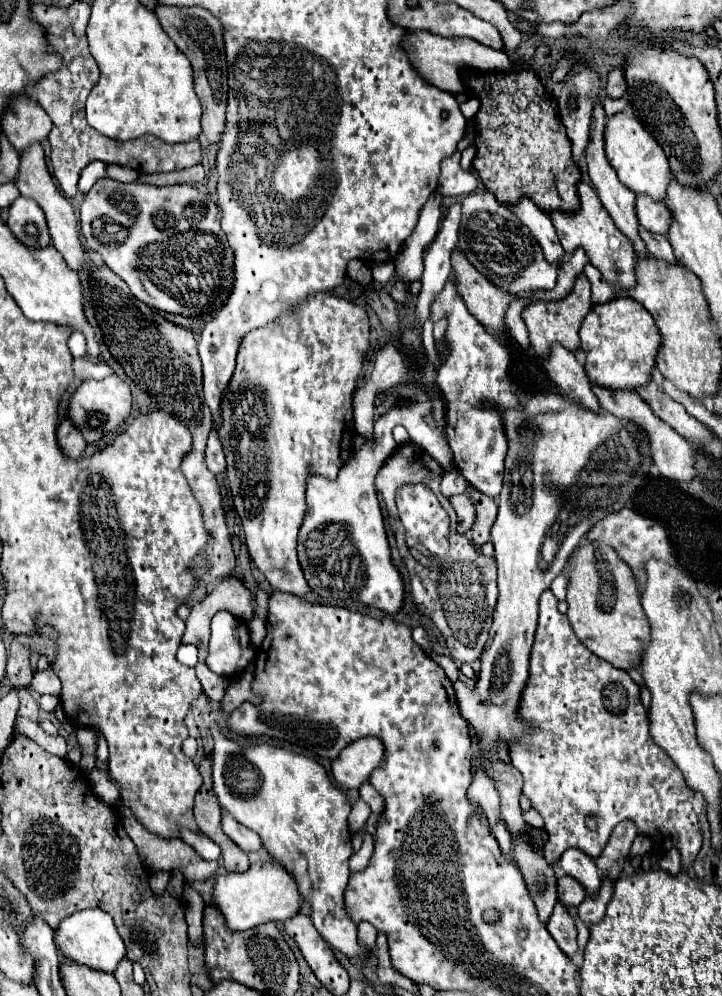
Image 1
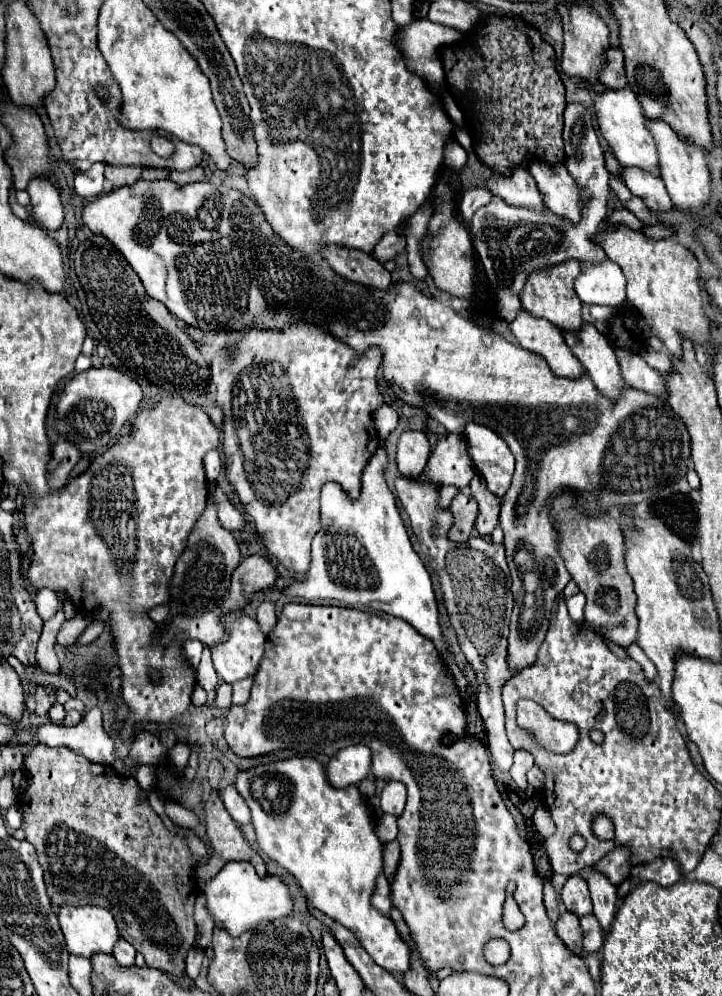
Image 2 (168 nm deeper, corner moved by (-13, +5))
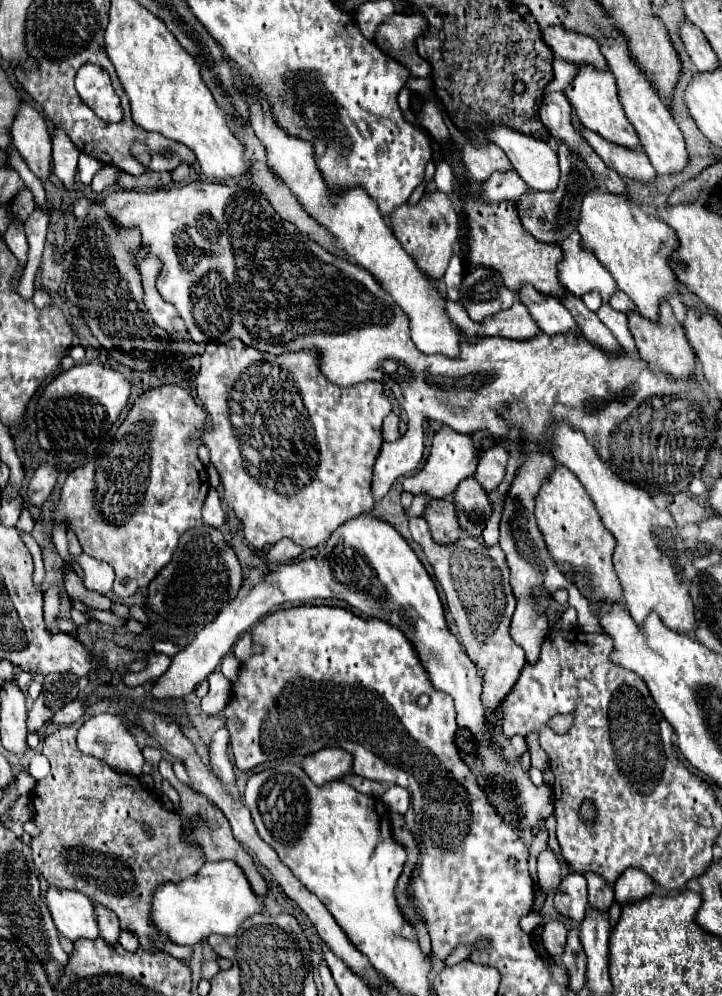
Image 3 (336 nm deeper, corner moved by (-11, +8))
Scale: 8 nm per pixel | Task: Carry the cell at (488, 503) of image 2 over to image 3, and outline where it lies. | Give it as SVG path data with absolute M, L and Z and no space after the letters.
M466 478L454 492L458 520L462 530L466 530L474 538L482 538L482 530L492 514L492 504L488 500L488 492L480 488L476 478Z

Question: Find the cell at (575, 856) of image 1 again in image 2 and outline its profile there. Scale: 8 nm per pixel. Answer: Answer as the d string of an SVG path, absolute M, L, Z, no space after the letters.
M592 871L588 875L588 887L590 887L590 895L592 895L592 905L594 905L594 915L602 927L604 933L610 931L610 923L614 919L616 913L616 887L598 871Z

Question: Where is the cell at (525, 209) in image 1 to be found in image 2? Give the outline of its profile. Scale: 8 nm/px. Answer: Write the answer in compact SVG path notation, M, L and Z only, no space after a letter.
M516 167L516 171L512 171L512 175L494 173L494 177L486 179L486 187L492 195L498 195L512 205L522 205L522 207L536 209L536 211L546 209L532 175L522 167Z

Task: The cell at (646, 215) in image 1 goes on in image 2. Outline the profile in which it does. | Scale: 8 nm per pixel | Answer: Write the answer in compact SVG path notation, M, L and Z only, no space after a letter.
M626 167L622 169L622 179L626 183L626 187L642 197L642 201L652 209L652 211L668 211L672 207L670 195L662 183L662 179L658 177L658 173L650 173L650 171L640 171L636 167Z

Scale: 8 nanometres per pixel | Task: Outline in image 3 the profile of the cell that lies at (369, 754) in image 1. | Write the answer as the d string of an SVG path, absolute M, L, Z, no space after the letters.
M326 748L326 750L318 750L312 756L306 756L302 768L314 780L314 784L322 786L326 782L334 782L350 774L352 760L354 760L352 754L342 748Z

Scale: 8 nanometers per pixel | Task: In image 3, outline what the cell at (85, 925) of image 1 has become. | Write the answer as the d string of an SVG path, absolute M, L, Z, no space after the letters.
M50 886L46 900L54 924L64 938L76 942L80 938L96 940L100 936L94 904L86 896L74 890Z

